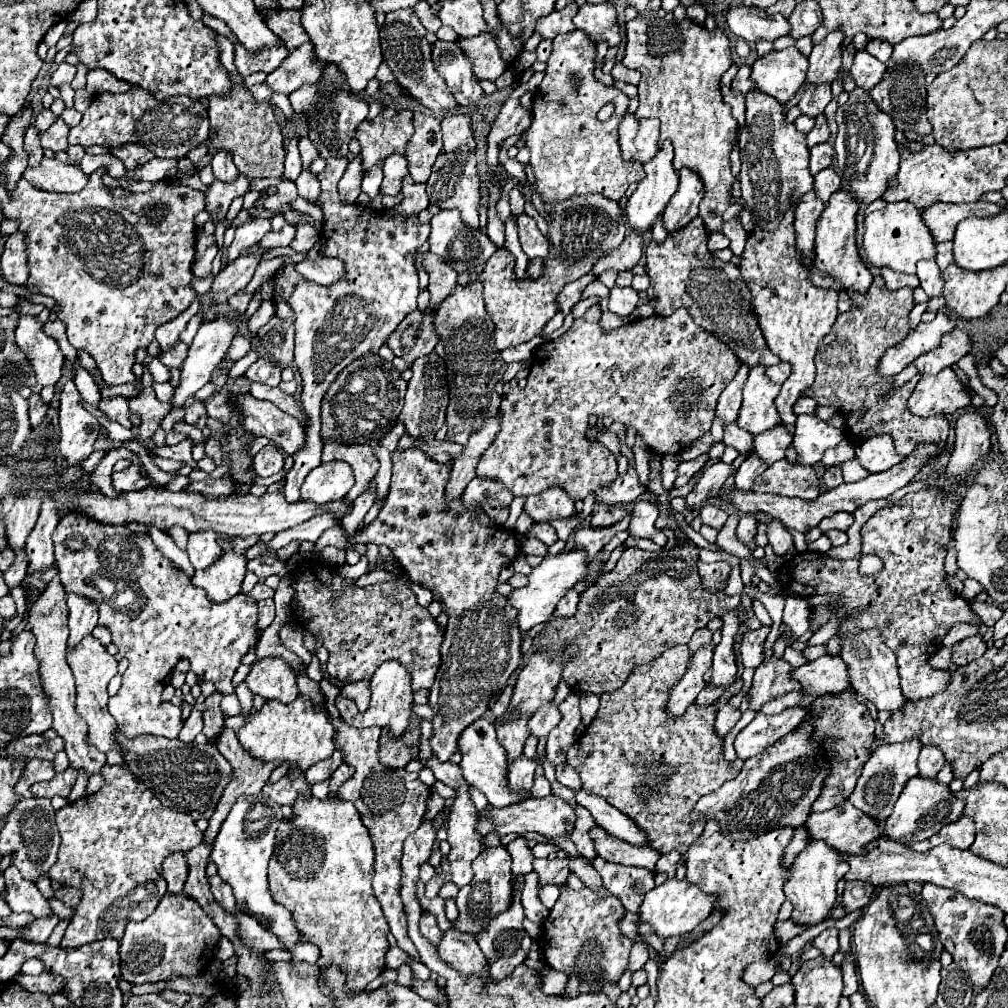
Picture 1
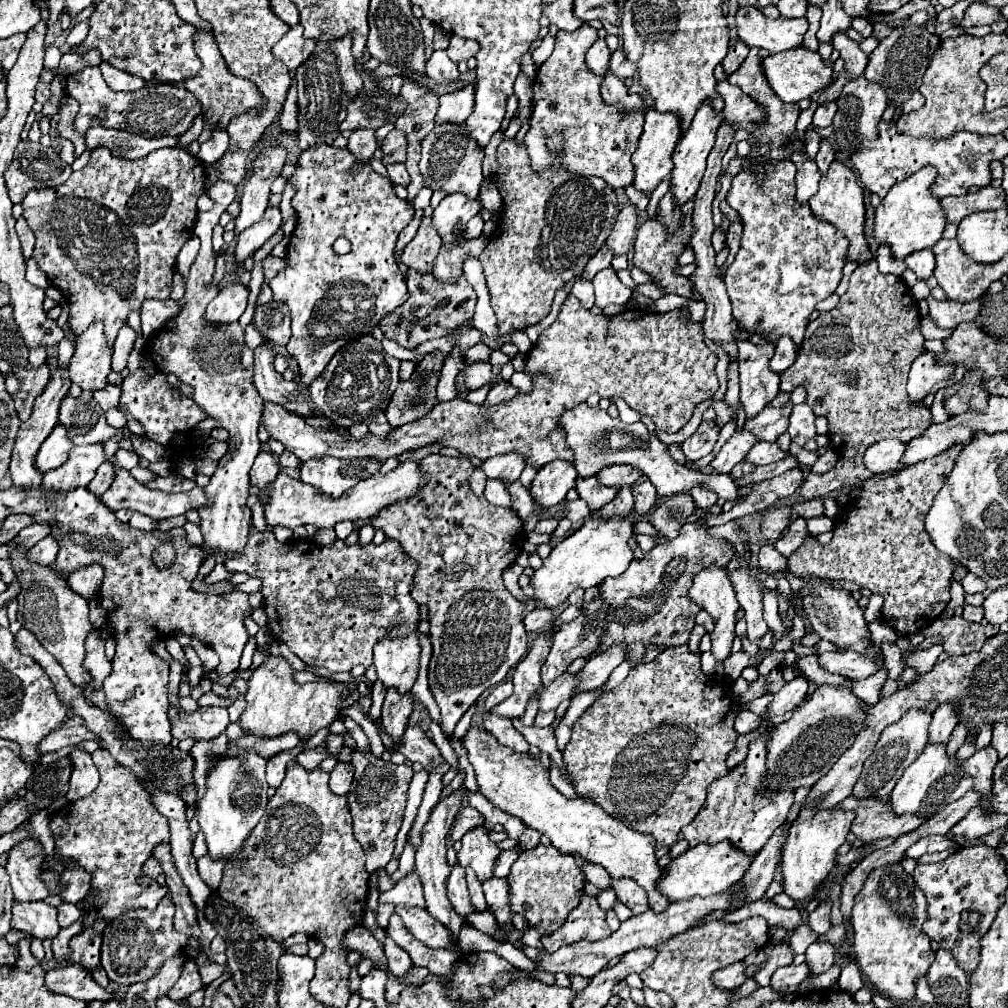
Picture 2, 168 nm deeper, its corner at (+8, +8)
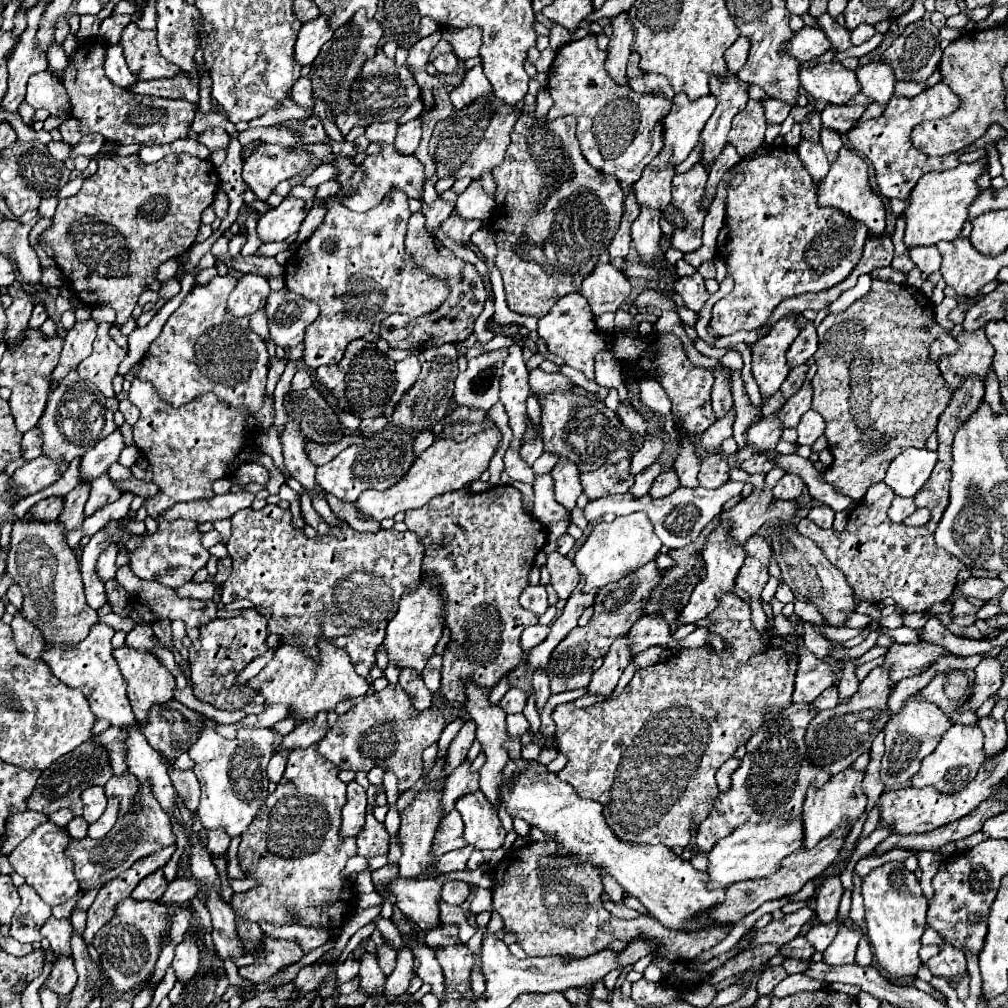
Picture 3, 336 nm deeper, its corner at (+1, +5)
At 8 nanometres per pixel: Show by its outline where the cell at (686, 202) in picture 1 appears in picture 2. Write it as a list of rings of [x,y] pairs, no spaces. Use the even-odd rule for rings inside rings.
[[[705,102],[705,106],[701,106],[701,110],[697,110],[687,134],[679,140],[679,144],[673,152],[675,168],[671,172],[671,194],[673,194],[675,206],[683,206],[685,202],[689,202],[697,194],[703,172],[705,172],[705,160],[709,156],[709,150],[713,148],[715,132],[721,122],[723,122],[723,114],[713,114],[713,108],[709,106],[709,102]]]

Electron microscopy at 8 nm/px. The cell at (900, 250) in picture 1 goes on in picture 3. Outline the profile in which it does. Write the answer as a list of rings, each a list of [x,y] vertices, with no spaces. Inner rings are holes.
[[[982,157],[970,165],[960,163],[952,171],[942,173],[928,173],[924,175],[918,185],[910,193],[910,205],[904,211],[906,217],[906,247],[912,245],[936,245],[938,241],[954,241],[964,223],[968,221],[968,209],[976,195],[980,193],[980,187],[976,185],[976,179],[986,171],[988,157]]]

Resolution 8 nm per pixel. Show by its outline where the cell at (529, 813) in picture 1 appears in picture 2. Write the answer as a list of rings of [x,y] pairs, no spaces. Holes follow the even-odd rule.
[[[467,806],[467,808],[463,808],[463,810],[457,814],[457,818],[455,818],[455,822],[453,822],[453,828],[451,828],[451,838],[453,838],[453,840],[461,840],[463,834],[467,834],[469,830],[473,830],[473,828],[477,828],[477,826],[483,826],[483,824],[485,824],[483,814],[481,814],[479,810]]]

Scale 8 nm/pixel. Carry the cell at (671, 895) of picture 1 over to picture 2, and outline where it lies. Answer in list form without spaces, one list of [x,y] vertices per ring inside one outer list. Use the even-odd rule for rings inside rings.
[[[719,842],[717,846],[709,844],[699,844],[695,848],[689,848],[681,856],[673,858],[669,866],[665,868],[665,874],[657,880],[657,890],[669,900],[669,902],[679,902],[679,900],[691,900],[695,896],[713,896],[719,892],[725,892],[729,886],[739,882],[741,874],[749,868],[749,862],[753,858],[745,858],[741,850],[735,846],[729,846],[729,842]]]

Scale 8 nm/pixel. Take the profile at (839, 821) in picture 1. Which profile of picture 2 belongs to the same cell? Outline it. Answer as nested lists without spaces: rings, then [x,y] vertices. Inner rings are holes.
[[[847,796],[843,802],[839,802],[835,806],[837,810],[851,810],[855,812],[855,820],[851,824],[851,832],[861,838],[865,842],[865,846],[869,846],[875,840],[881,838],[899,838],[905,832],[915,830],[923,818],[913,816],[913,814],[905,814],[905,816],[895,816],[889,802],[881,802],[881,800],[873,800],[873,798],[853,798]]]

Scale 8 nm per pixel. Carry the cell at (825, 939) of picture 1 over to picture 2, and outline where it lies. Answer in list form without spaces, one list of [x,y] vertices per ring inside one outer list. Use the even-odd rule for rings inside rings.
[[[827,900],[827,902],[821,902],[819,908],[809,914],[807,924],[809,924],[809,928],[811,928],[817,936],[823,936],[823,934],[829,930],[829,926],[831,926],[829,914],[831,914],[831,902],[829,902],[829,900]]]

